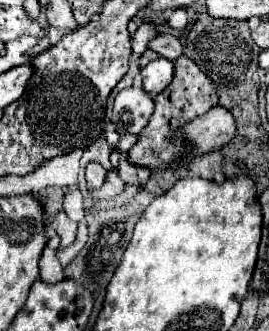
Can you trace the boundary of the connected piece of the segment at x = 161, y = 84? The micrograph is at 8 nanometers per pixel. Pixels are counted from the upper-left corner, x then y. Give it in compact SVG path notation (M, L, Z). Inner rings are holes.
M157 58L157 60L149 62L145 68L141 68L143 90L151 98L155 98L157 94L161 94L173 82L173 74L175 74L173 62L165 60L165 58Z

